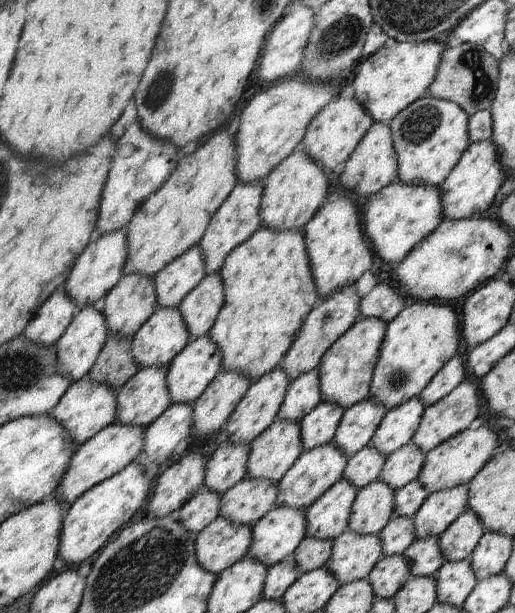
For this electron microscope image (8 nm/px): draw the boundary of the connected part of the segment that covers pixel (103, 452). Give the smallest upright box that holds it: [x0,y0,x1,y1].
[52,423,146,508]

